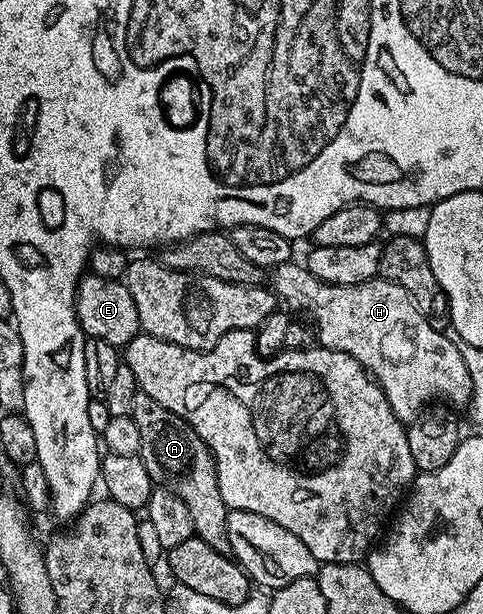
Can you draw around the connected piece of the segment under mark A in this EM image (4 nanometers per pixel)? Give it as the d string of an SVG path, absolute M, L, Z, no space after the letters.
M136 394L131 416L142 433L139 457L146 465L146 473L150 473L153 484L167 487L182 497L182 501L186 501L186 509L190 509L190 521L194 521L195 538L206 541L206 545L215 551L227 552L226 517L229 510L222 501L222 493L218 493L216 458L212 450L200 440L198 433L194 433L185 419L170 413L148 395Z

